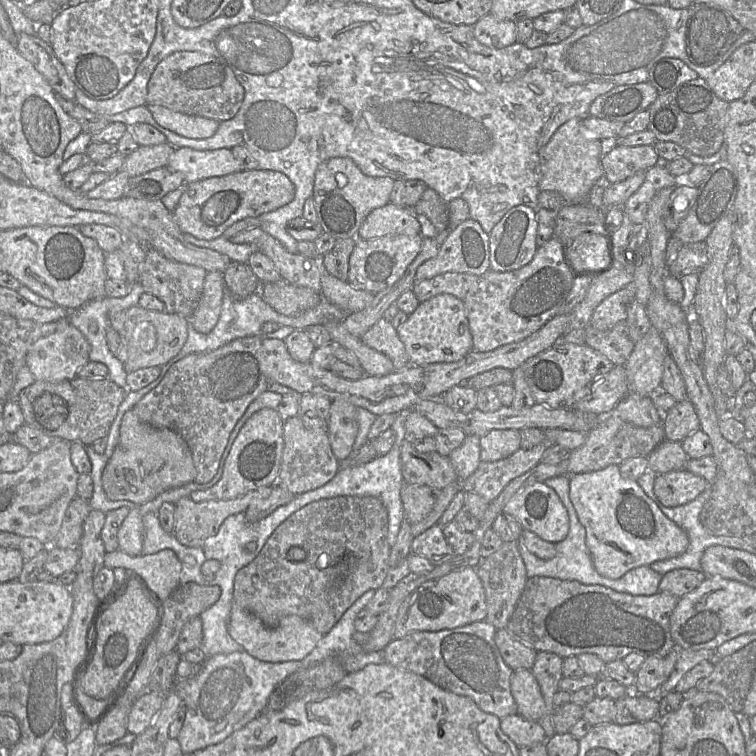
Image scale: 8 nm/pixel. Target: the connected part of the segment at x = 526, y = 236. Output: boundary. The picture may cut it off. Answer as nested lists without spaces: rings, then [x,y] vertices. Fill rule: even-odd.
[[[518,205],[508,210],[489,234],[490,270],[506,272],[528,264],[538,248],[537,230],[534,208]]]

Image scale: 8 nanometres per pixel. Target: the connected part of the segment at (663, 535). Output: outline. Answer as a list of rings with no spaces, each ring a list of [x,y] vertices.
[[[619,465],[570,476],[570,500],[586,530],[586,545],[596,571],[609,579],[621,578],[629,570],[684,553],[689,545],[686,532],[670,520],[647,496],[639,483],[622,476]]]

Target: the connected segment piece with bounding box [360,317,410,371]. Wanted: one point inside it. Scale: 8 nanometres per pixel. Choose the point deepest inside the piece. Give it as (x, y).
(382, 336)

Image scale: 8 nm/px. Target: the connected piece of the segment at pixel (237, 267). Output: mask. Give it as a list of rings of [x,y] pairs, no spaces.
[[[232,261],[223,272],[225,287],[235,299],[258,293],[259,280],[248,263]]]

